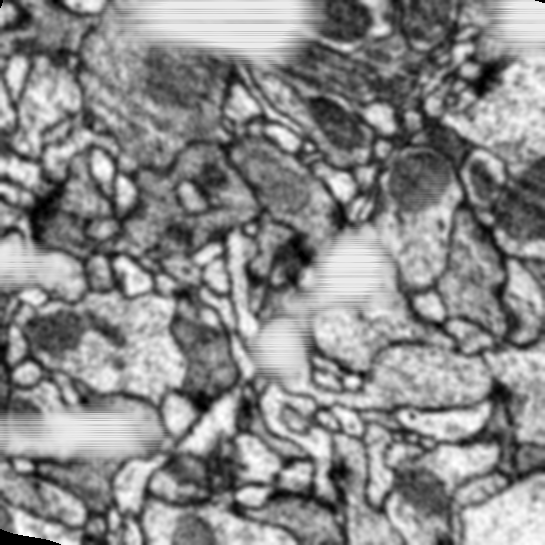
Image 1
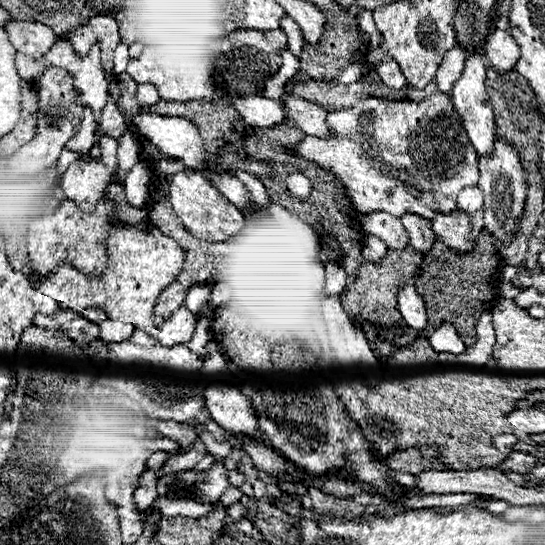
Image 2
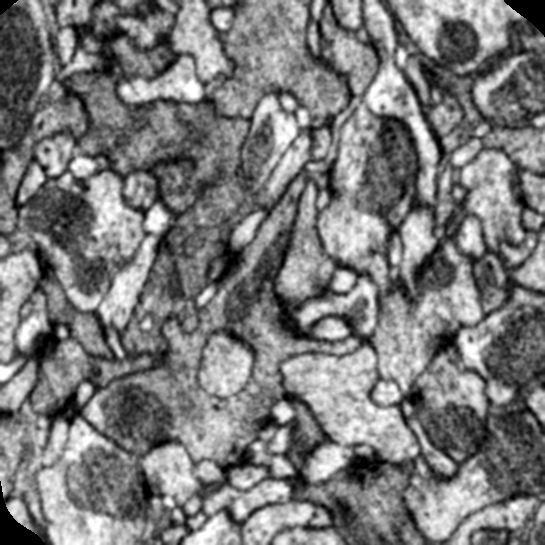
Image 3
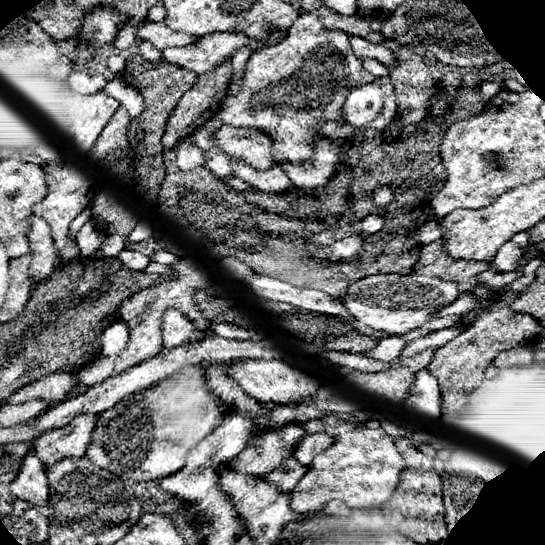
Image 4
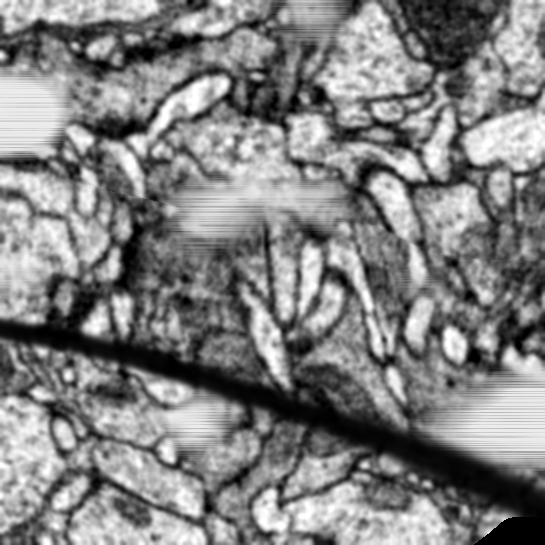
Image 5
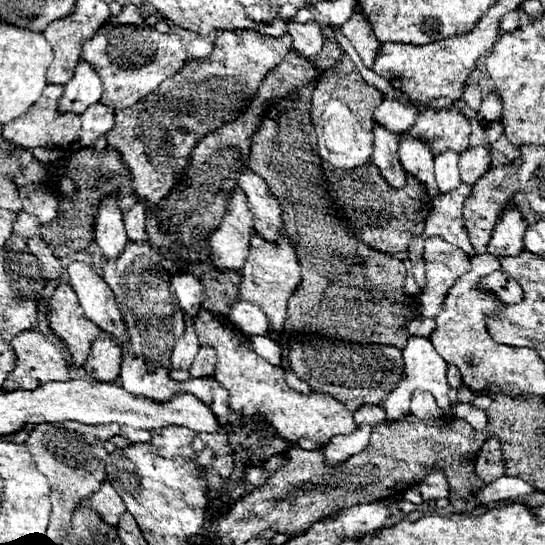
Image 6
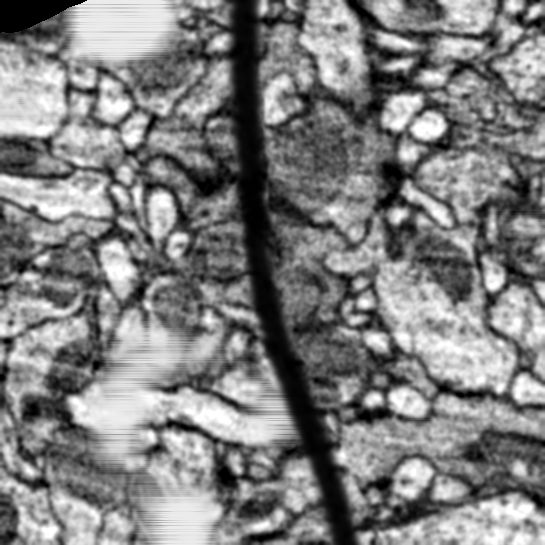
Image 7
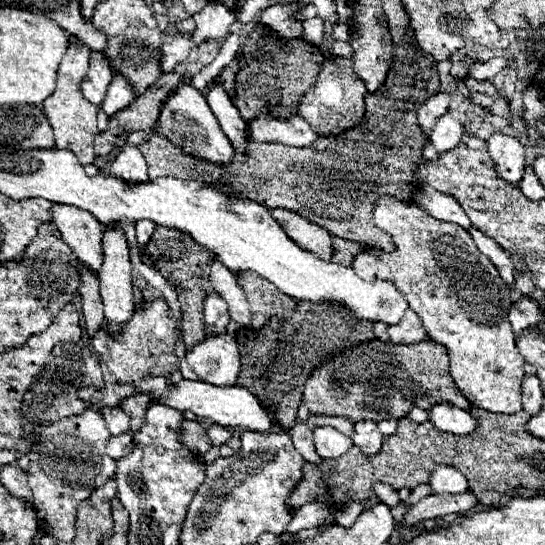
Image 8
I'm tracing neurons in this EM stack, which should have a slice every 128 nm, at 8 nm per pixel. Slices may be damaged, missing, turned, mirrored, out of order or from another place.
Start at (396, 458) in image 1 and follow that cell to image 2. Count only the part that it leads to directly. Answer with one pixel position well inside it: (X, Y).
(83, 141)

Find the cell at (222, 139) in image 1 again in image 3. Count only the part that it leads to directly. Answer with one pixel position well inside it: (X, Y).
(267, 40)

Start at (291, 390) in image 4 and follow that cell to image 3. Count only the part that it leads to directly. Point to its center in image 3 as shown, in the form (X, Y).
(419, 243)

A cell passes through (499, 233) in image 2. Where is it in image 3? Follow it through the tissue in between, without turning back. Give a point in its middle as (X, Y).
(54, 154)

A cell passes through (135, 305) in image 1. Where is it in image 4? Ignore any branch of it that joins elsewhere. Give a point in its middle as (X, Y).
(296, 83)

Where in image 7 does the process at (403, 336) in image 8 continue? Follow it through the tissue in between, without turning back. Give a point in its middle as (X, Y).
(366, 303)

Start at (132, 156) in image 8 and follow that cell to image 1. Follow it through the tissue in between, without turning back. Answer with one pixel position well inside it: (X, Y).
(430, 307)

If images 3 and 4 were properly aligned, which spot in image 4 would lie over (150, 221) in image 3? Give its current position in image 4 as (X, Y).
(292, 187)

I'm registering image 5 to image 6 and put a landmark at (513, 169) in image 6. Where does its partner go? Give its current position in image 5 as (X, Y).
(35, 372)

